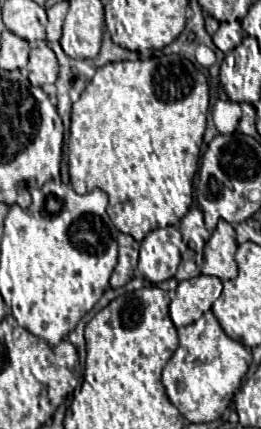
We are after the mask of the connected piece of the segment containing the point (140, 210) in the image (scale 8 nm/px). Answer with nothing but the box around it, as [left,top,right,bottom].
[68,54,208,242]

